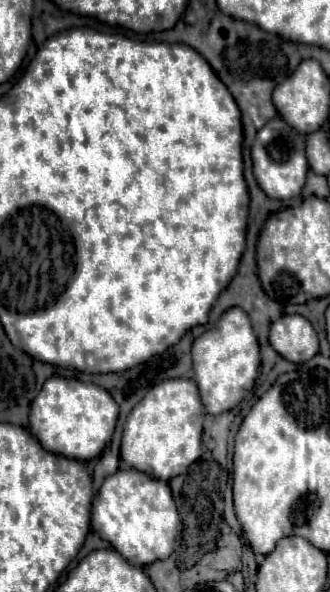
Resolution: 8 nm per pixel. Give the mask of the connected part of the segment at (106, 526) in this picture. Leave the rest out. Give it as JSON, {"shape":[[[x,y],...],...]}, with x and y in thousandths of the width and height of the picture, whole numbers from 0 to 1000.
{"shape":[[[358,792],[352,799],[327,802],[297,829],[297,840],[285,840],[279,850],[279,894],[309,910],[333,914],[339,924],[412,958],[442,958],[479,944],[503,944],[527,931],[527,910],[548,890],[545,870],[527,853],[509,816],[448,806],[442,799],[424,799],[412,792]]]}

